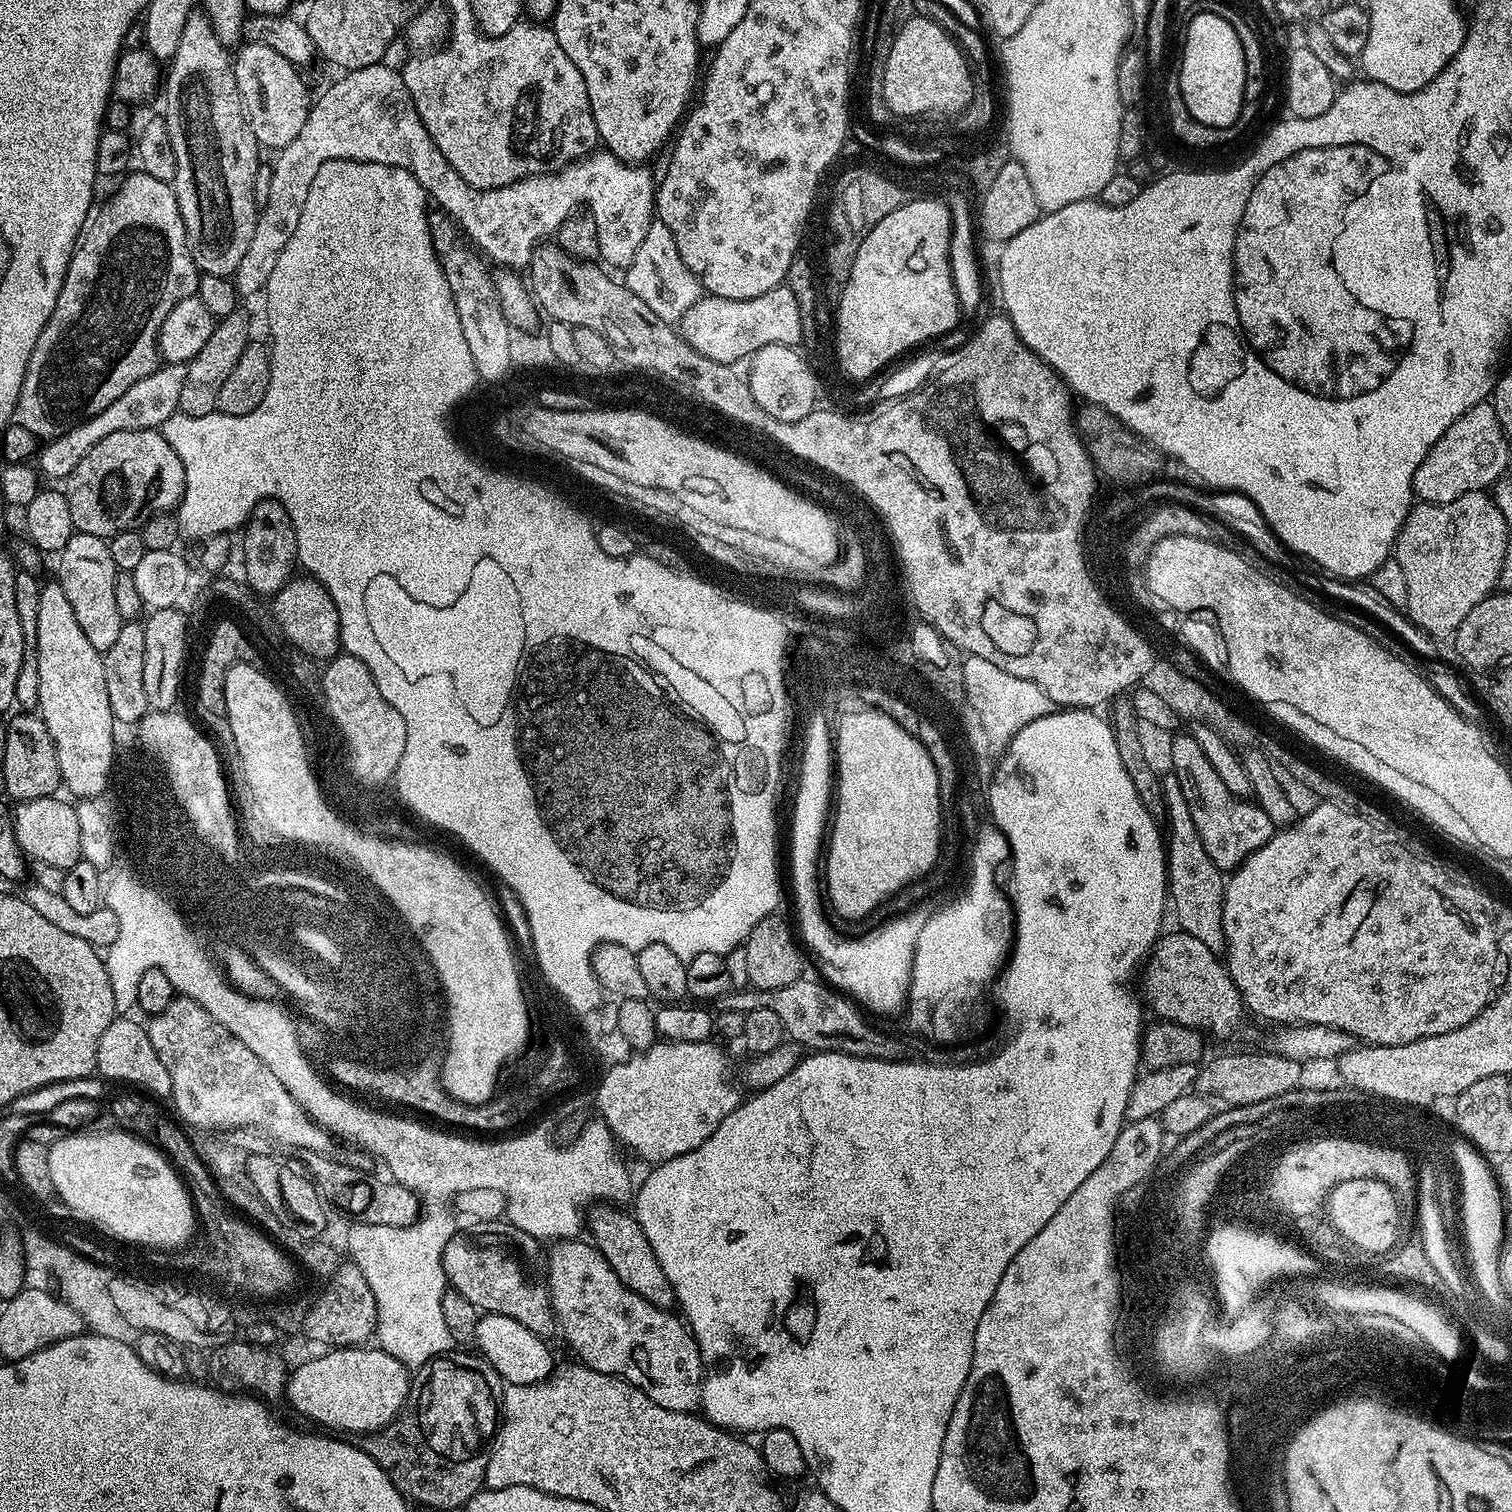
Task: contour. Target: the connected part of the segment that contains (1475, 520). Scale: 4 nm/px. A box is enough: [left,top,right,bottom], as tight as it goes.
[1394,491,1509,641]

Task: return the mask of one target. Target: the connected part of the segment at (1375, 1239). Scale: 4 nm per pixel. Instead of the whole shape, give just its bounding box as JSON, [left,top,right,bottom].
[1332,1178,1402,1254]

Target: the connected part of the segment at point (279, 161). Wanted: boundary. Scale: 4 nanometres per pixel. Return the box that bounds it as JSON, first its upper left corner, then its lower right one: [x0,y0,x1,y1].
[234,62,657,297]

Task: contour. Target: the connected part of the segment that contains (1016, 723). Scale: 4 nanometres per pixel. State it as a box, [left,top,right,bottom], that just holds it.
[962,656,1054,742]

